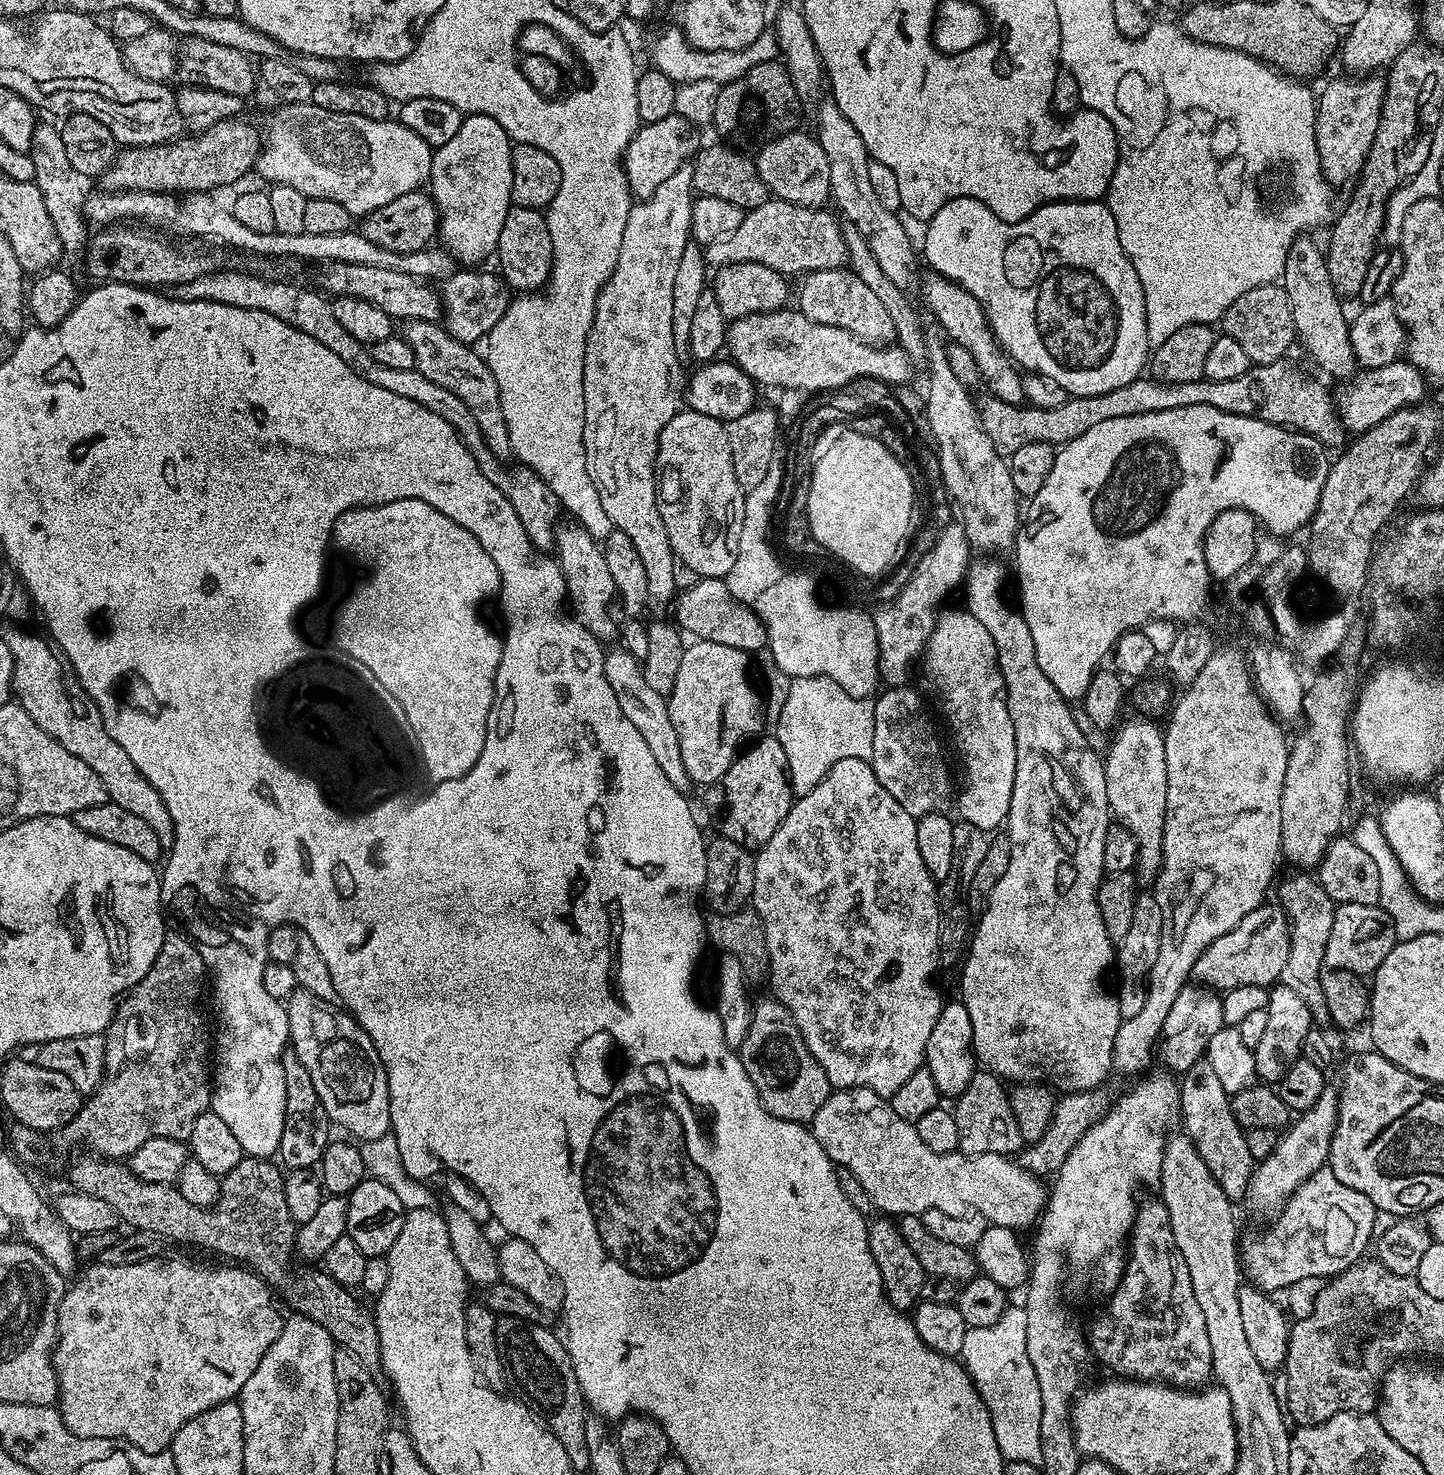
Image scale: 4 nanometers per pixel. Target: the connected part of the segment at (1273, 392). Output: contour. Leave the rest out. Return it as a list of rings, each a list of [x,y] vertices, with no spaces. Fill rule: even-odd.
[[[1282,359],[1269,364],[1253,364],[1251,368],[1246,370],[1246,374],[1242,374],[1238,378],[1230,378],[1226,382],[1214,382],[1201,378],[1194,382],[1165,384],[1155,378],[1141,378],[1122,386],[1118,390],[1110,390],[1110,394],[1073,396],[1064,405],[1053,409],[1035,408],[1027,403],[1007,404],[998,399],[997,396],[984,394],[981,399],[979,397],[978,411],[980,421],[990,438],[990,442],[994,442],[998,454],[1005,458],[1010,458],[1014,454],[1014,450],[1019,450],[1020,447],[1026,446],[1030,442],[1046,442],[1053,446],[1069,444],[1074,438],[1086,434],[1086,430],[1098,426],[1098,422],[1110,422],[1110,418],[1130,418],[1131,416],[1141,416],[1162,410],[1178,410],[1182,406],[1214,406],[1214,410],[1222,410],[1226,414],[1252,416],[1255,420],[1265,420],[1271,424],[1287,426],[1297,432],[1305,432],[1308,436],[1315,436],[1317,441],[1325,446],[1340,443],[1340,445],[1343,445],[1346,429],[1336,414],[1333,393],[1327,392],[1314,377],[1307,376],[1302,369],[1295,368],[1294,365],[1288,363],[1287,359]]]

